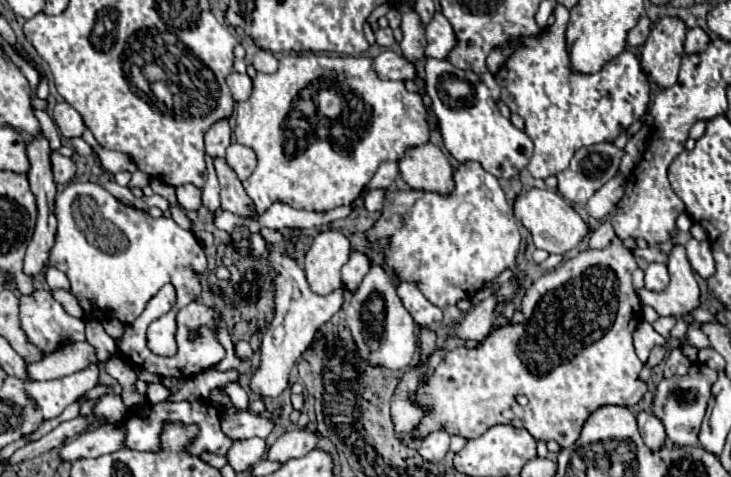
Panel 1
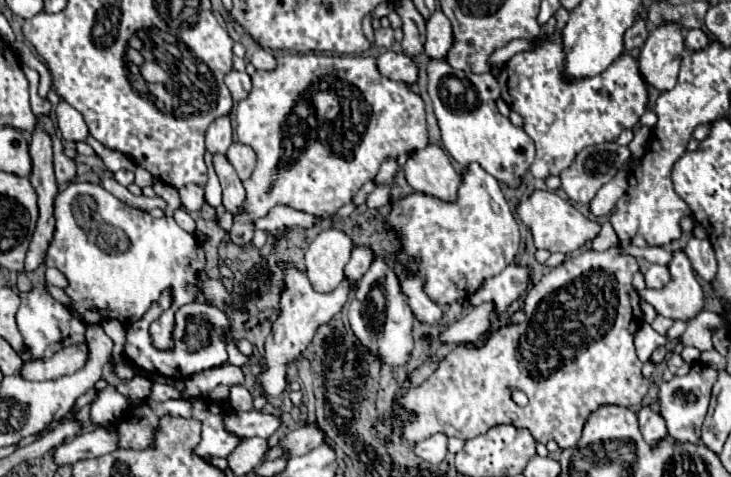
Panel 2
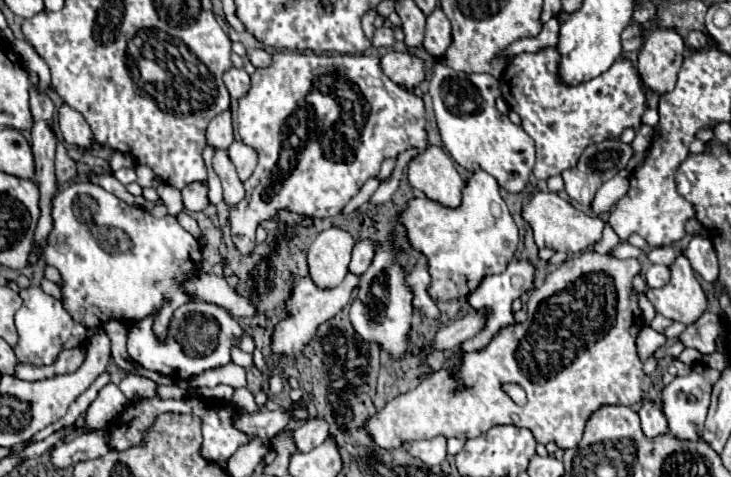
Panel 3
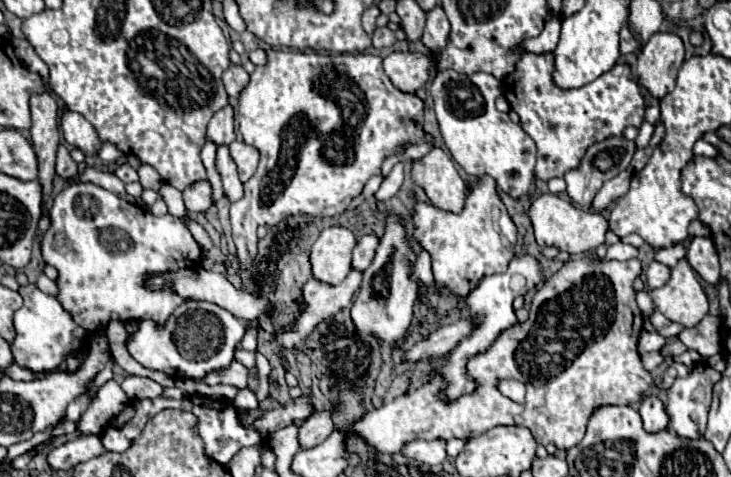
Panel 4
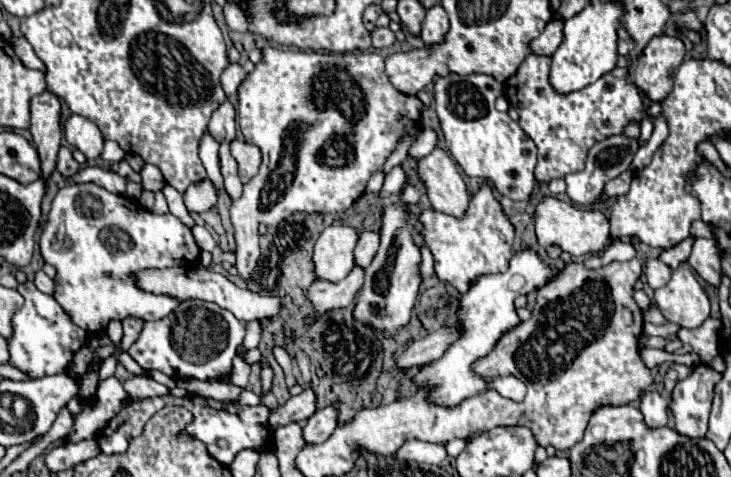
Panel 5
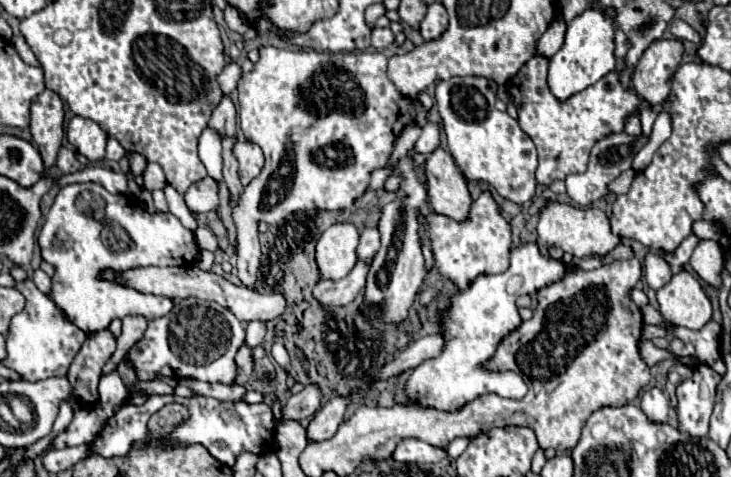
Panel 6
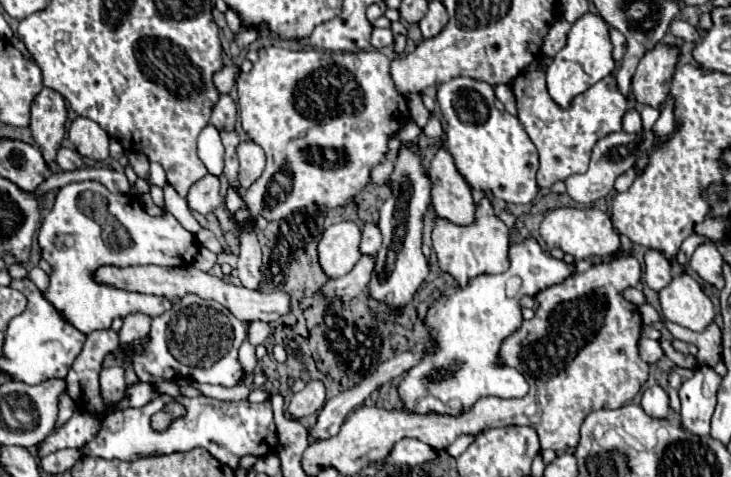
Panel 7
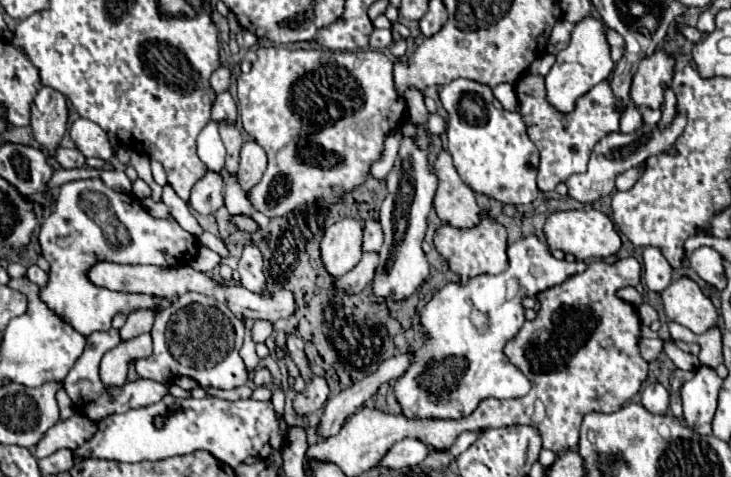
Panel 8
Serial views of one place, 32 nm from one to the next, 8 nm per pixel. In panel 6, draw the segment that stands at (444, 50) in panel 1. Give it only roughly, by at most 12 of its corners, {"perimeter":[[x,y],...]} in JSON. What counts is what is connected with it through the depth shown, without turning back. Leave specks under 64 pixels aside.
{"perimeter":[[440,2],[428,6],[420,22],[424,40],[438,38],[448,26],[448,12]]}

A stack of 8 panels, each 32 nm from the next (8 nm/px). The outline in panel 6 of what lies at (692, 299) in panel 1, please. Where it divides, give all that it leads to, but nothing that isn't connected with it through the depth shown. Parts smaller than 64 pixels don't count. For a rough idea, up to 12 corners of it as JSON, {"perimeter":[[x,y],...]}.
{"perimeter":[[686,270],[656,292],[664,320],[700,330],[712,304]]}

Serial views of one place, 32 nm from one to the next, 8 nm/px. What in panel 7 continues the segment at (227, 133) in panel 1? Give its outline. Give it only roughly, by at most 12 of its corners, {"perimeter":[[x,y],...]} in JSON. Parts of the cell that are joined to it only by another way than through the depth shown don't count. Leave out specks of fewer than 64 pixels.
{"perimeter":[[220,94],[210,124],[232,130],[236,104],[230,94]]}

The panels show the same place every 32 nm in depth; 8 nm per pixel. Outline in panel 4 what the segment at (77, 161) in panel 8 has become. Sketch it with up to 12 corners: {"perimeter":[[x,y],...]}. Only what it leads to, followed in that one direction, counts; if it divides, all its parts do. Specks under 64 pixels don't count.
{"perimeter":[[66,146],[58,148],[56,172],[64,180],[78,174],[78,164],[72,160]]}

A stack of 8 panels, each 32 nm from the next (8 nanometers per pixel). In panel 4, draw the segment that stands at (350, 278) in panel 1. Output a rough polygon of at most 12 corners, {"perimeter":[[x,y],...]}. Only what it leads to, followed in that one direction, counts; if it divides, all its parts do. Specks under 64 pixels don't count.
{"perimeter":[[364,234],[354,248],[352,268],[370,266],[378,236]]}

